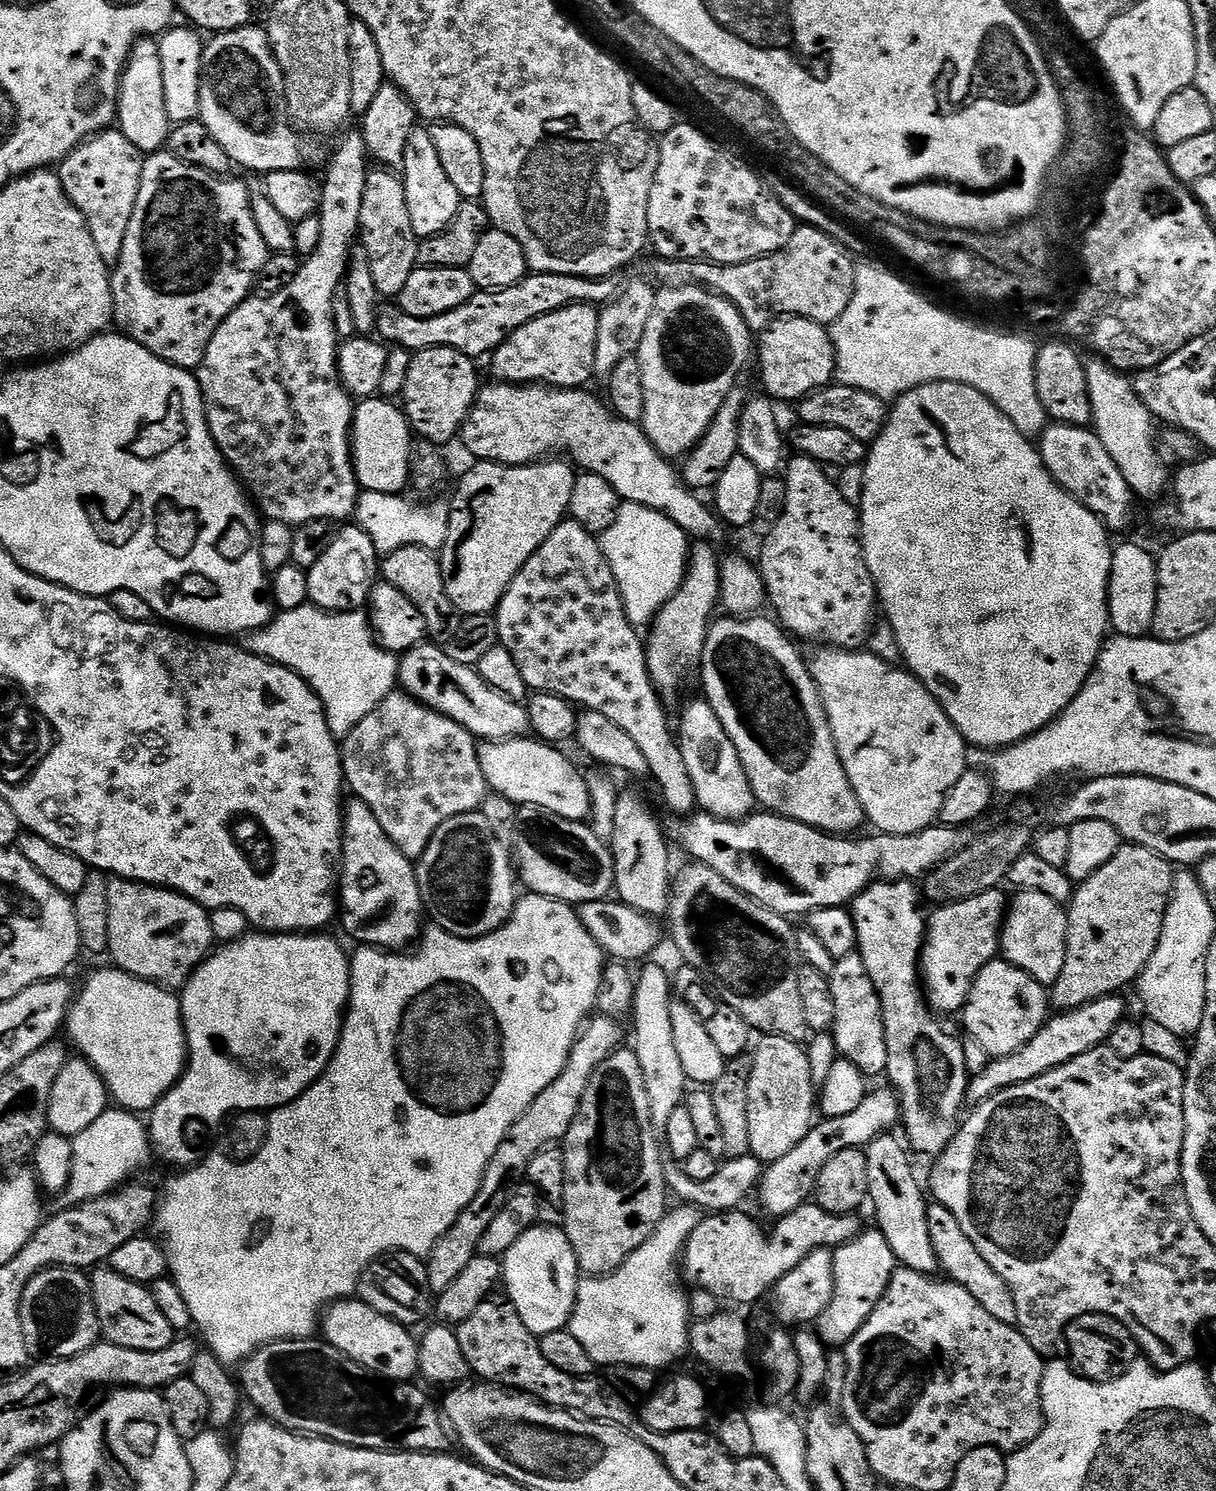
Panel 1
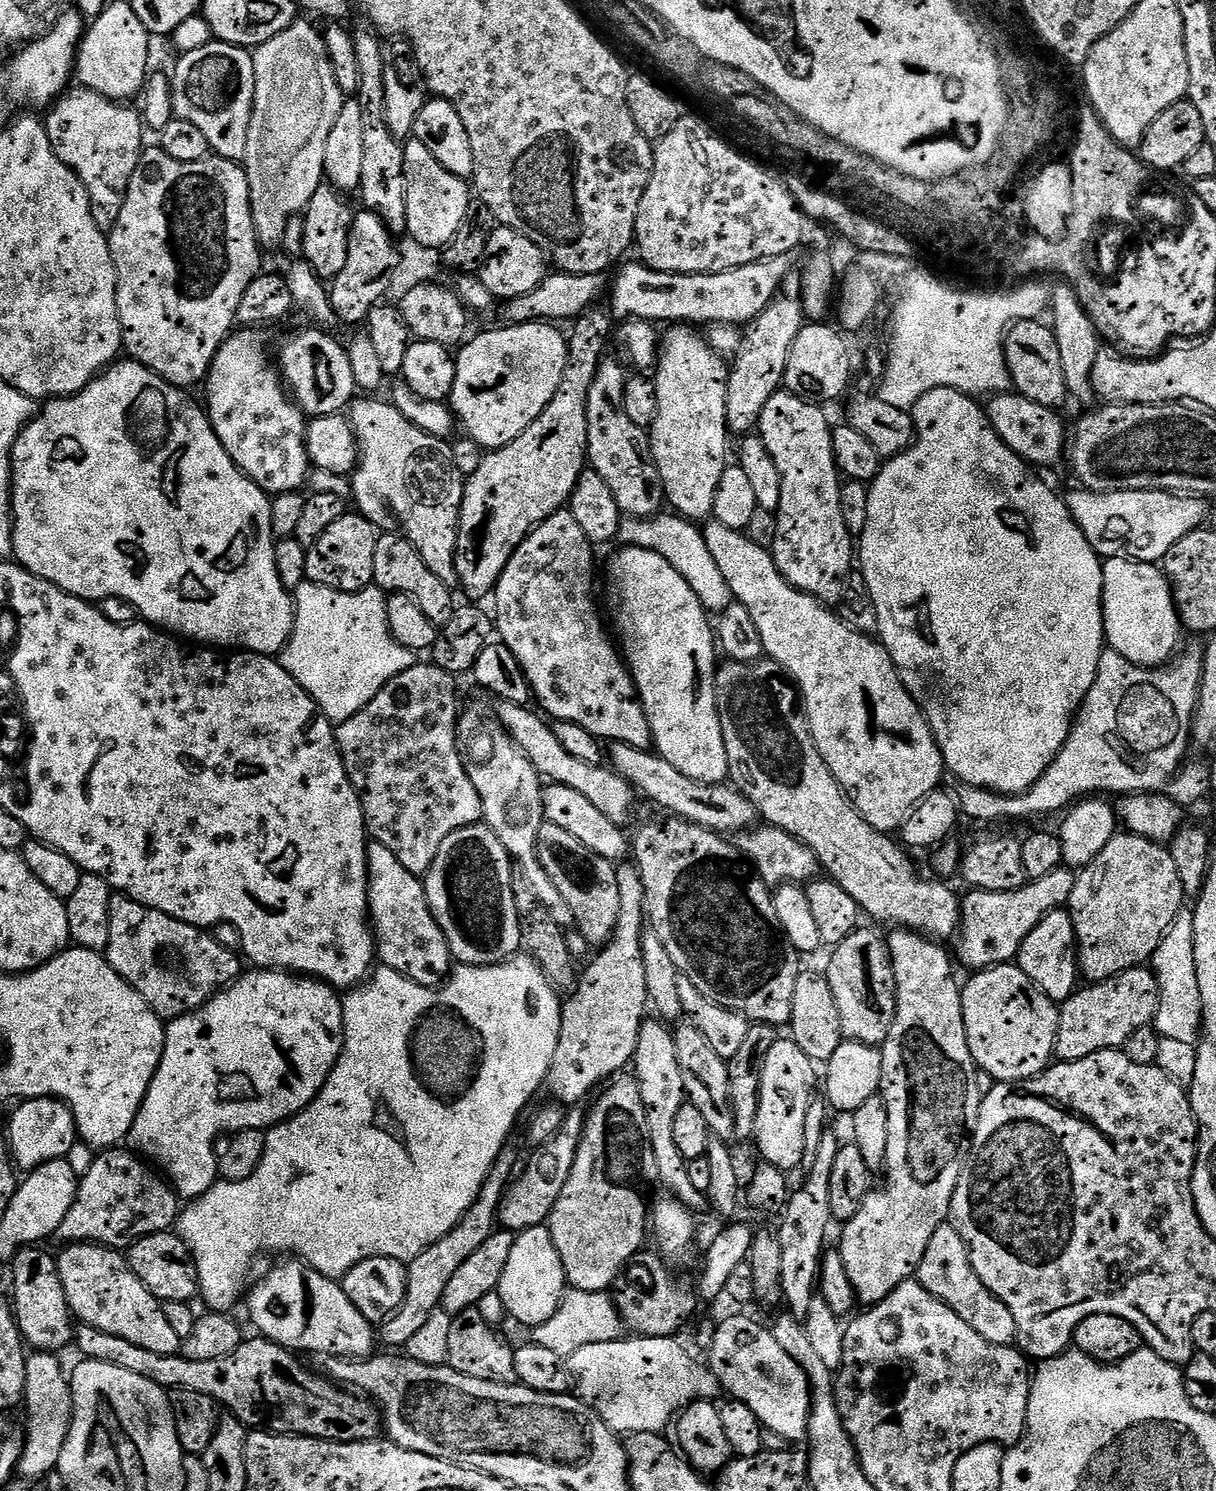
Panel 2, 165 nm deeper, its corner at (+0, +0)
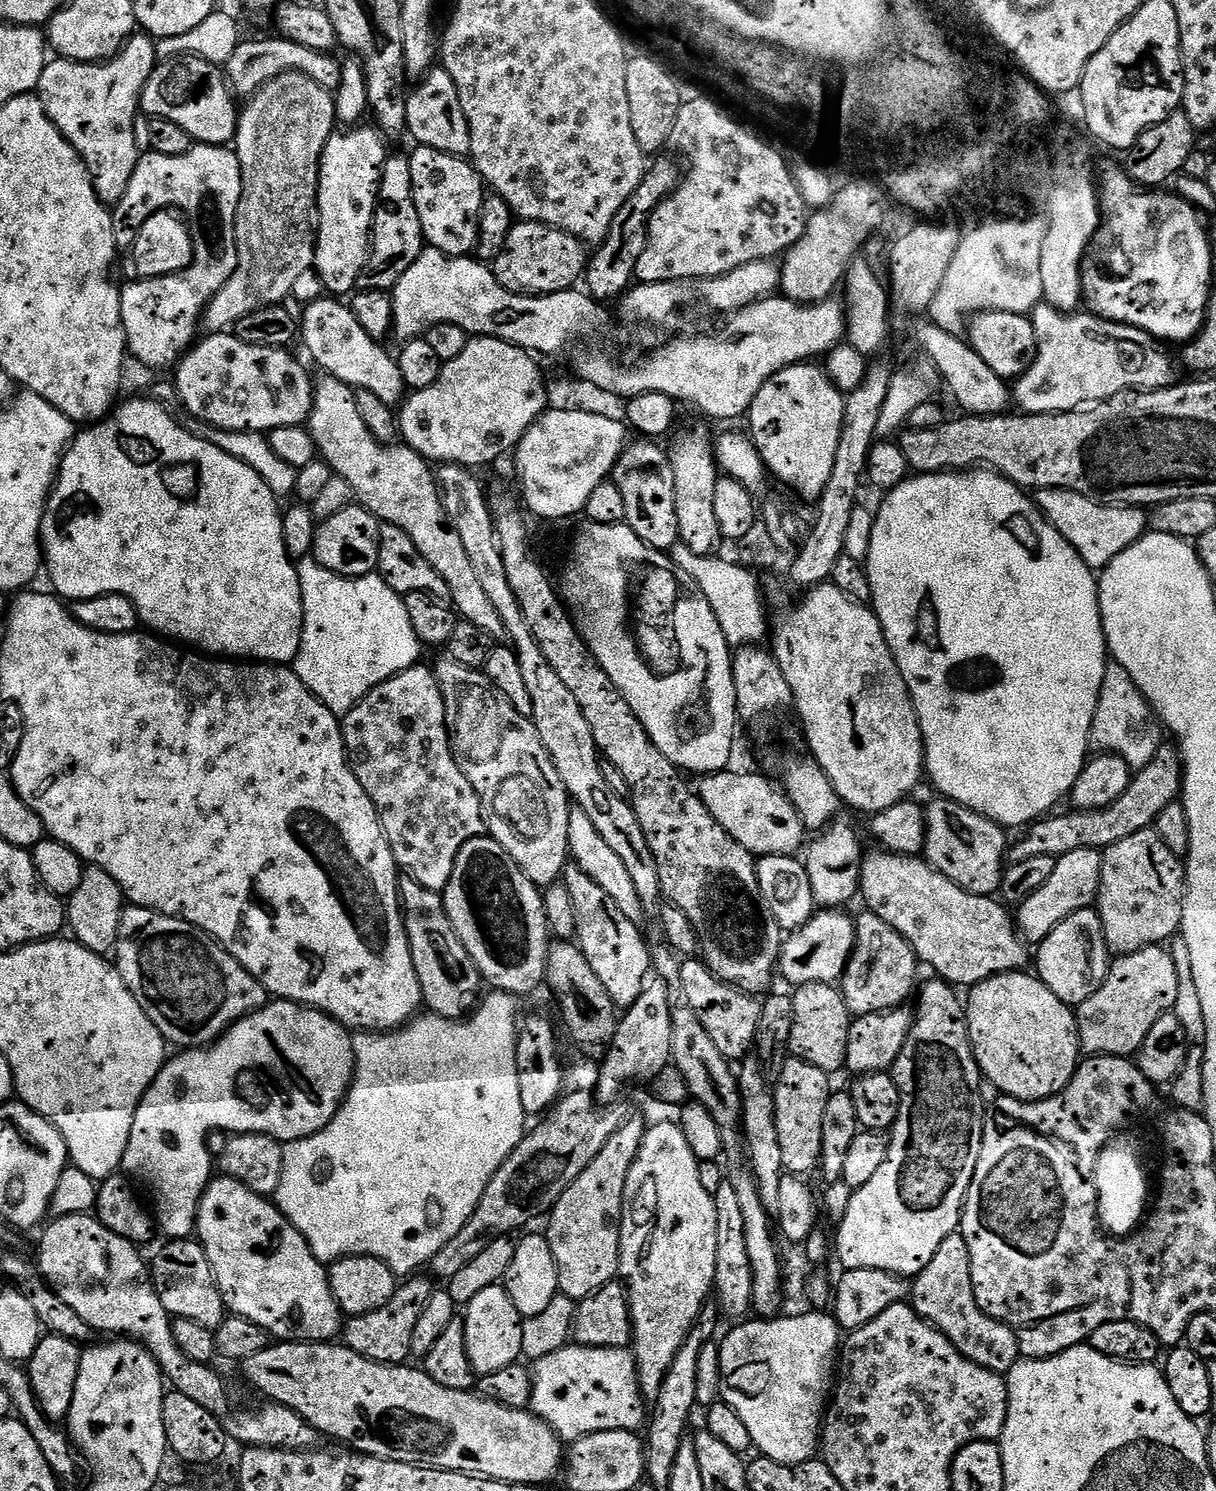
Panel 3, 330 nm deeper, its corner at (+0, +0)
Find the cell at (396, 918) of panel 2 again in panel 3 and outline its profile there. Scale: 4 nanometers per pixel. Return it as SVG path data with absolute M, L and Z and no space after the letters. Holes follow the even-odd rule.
M401 875L400 902L410 942L410 954L414 958L414 974L418 974L424 995L423 1007L431 1015L447 1020L465 1019L481 1003L482 977L470 954L466 954L466 946L462 946L458 934L454 934L454 926L450 926L443 895L434 890L426 890L426 886L422 886L414 878Z

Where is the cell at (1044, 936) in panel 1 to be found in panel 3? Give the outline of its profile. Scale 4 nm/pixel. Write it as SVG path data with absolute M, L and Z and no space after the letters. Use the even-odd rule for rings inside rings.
M1095 907L1083 908L1070 918L1062 918L1042 943L1035 945L1034 964L1036 960L1035 975L1040 977L1041 982L1062 1002L1079 1006L1106 982L1108 969L1112 966L1113 957L1108 951L1108 943L1102 930L1102 918Z

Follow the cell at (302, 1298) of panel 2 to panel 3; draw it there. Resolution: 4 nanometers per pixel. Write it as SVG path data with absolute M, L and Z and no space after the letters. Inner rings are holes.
M220 1174L209 1180L208 1189L202 1194L200 1199L200 1209L196 1215L196 1231L201 1246L206 1250L206 1258L210 1258L210 1266L212 1273L216 1279L218 1290L224 1299L225 1309L231 1315L241 1316L250 1322L254 1322L258 1326L262 1326L262 1330L267 1332L269 1337L275 1338L280 1342L332 1342L341 1335L342 1332L342 1313L338 1302L334 1298L334 1294L330 1290L330 1282L328 1281L328 1268L325 1261L315 1256L310 1250L310 1246L306 1242L306 1238L302 1238L302 1234L281 1214L280 1209L269 1197L260 1196L254 1190L250 1190L246 1186L242 1186L242 1182L238 1182L234 1178Z

